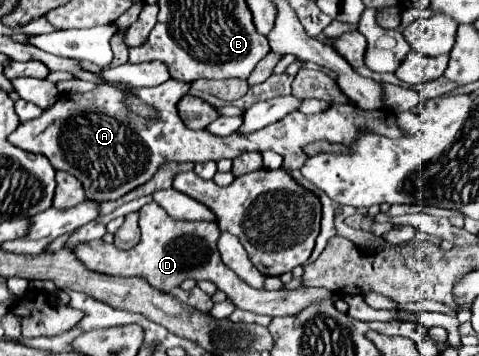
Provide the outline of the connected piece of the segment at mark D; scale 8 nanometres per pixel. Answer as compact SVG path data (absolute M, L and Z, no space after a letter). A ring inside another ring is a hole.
M155 202L145 204L139 210L139 228L141 228L141 240L131 250L119 250L113 244L105 244L103 240L93 240L87 244L79 244L73 254L95 272L103 272L109 276L143 276L149 280L151 286L169 292L177 286L181 286L183 280L211 280L217 284L219 290L223 290L229 300L235 302L237 308L267 314L271 318L275 316L295 316L303 312L303 308L311 306L313 302L331 298L335 294L327 292L325 288L299 288L299 290L255 290L247 286L231 268L227 268L219 256L217 250L217 238L219 238L219 226L213 222L179 222L165 214L163 208L159 208Z

